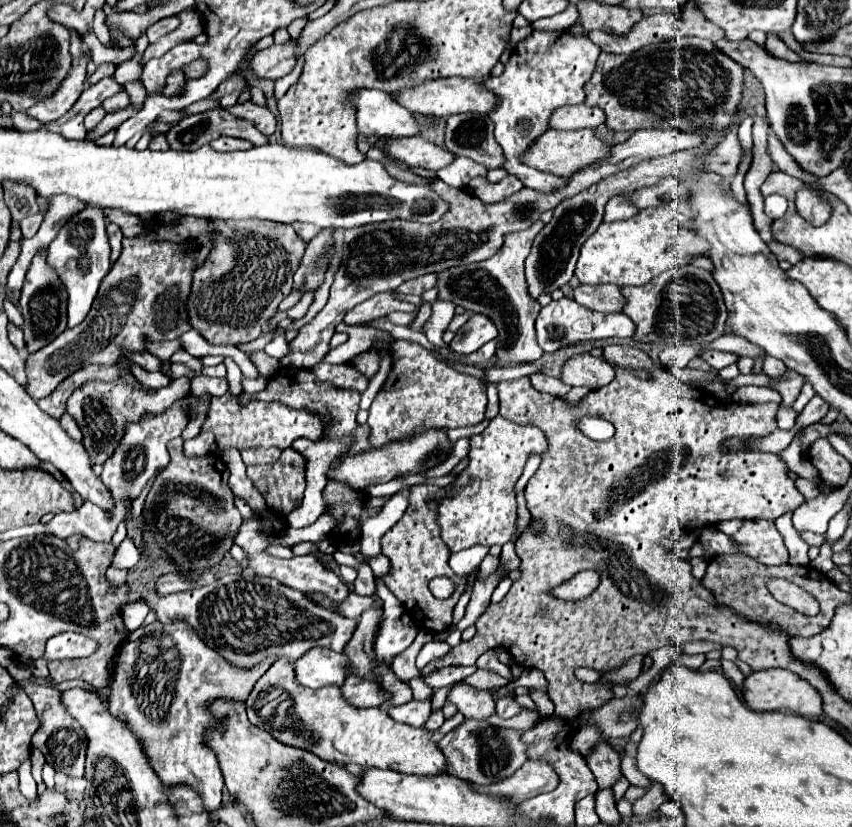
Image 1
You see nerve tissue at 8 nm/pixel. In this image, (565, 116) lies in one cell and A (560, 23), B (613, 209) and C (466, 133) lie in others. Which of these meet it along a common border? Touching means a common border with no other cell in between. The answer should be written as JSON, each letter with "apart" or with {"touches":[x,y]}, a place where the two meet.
{"A":"apart","B":"apart","C":"apart"}

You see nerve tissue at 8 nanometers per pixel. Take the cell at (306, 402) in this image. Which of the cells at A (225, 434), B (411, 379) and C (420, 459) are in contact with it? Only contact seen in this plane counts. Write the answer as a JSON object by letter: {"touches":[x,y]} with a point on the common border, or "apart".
{"A":{"touches":[288,406]},"B":{"touches":[369,434]},"C":{"touches":[357,452]}}

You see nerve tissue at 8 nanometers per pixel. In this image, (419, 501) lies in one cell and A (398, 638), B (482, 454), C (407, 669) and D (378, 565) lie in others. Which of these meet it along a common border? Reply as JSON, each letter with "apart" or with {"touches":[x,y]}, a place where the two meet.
{"A":{"touches":[393,594]},"B":{"touches":[440,527]},"C":{"touches":[428,630]},"D":{"touches":[390,564]}}

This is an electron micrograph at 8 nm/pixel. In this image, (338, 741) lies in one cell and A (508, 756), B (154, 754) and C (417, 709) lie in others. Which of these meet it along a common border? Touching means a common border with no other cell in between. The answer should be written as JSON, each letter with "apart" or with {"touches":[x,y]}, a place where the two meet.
{"A":{"touches":[443,753]},"B":{"touches":[259,678]},"C":{"touches":[401,722]}}

